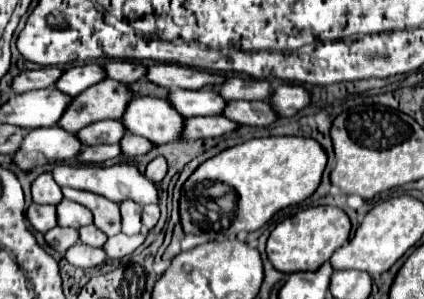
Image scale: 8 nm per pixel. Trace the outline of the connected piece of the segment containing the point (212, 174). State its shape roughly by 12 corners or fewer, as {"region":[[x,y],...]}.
{"region":[[306,137],[228,147],[182,185],[184,233],[234,239],[308,199]]}

